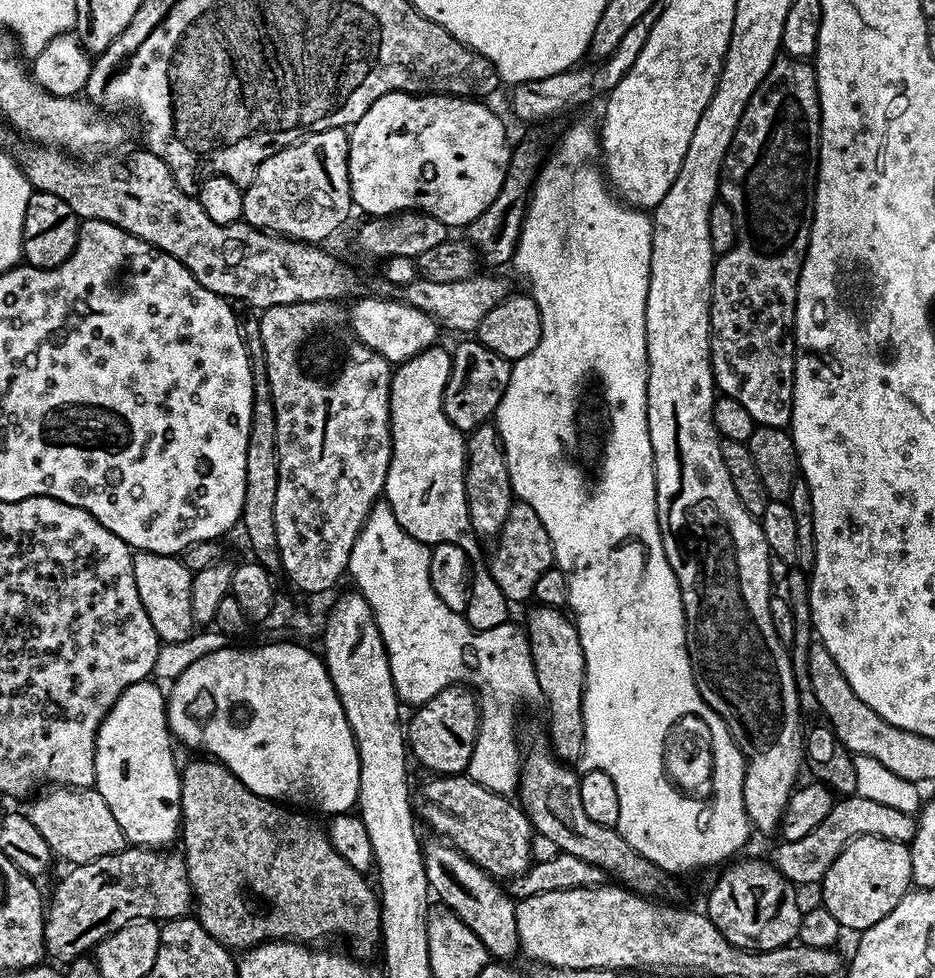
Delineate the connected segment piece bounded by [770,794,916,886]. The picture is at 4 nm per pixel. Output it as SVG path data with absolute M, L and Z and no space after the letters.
M855 794L837 799L833 803L830 814L810 830L810 834L797 840L784 840L770 856L771 863L794 886L800 884L819 885L830 866L834 866L834 858L842 852L854 838L859 836L877 836L894 842L909 845L916 833L916 816L894 810L894 806L886 806L882 802L874 802L870 798L862 798Z

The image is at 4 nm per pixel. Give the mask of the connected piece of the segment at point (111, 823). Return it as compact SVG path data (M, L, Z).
M52 786L44 792L29 808L26 814L34 826L38 826L42 838L50 846L57 857L69 860L69 865L75 866L94 862L106 854L121 852L126 847L122 834L122 826L118 826L114 814L110 814L110 806L106 806L106 798L98 794L95 787L65 788Z

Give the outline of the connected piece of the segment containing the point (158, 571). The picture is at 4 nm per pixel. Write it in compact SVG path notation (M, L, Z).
M137 551L134 562L134 582L138 586L138 598L165 645L180 644L194 629L190 598L194 573L176 556L159 556L153 552Z

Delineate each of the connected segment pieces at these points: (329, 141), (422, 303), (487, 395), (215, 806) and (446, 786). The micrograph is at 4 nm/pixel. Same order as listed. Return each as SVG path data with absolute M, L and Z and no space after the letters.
M331 128L314 132L302 140L280 149L266 158L254 174L254 182L244 192L243 223L263 228L277 236L287 236L289 240L304 240L308 244L320 244L327 236L332 236L354 212L350 174L348 173L348 132L342 128Z
M477 274L462 282L430 282L418 278L414 282L403 285L402 299L410 306L418 306L418 310L430 314L441 329L449 328L452 332L472 334L479 329L482 318L486 318L486 314L497 302L509 295L509 292L510 288L506 281L499 280L496 276Z
M479 339L461 340L464 341L457 348L451 349L452 365L444 391L444 413L459 432L467 434L495 417L502 402L502 394L506 394L506 386L510 382L512 364L506 358L494 354L494 350L480 343Z
M192 758L183 765L179 835L182 840L184 836L182 855L194 897L194 916L206 934L229 950L251 950L270 940L320 942L323 936L345 936L357 957L368 958L364 956L375 948L377 951L381 943L377 889L364 881L365 873L354 870L334 850L327 831L308 816L311 815L254 794L215 758Z
M466 774L432 778L421 790L420 800L418 796L418 816L436 831L433 833L437 837L464 853L493 878L521 876L533 863L534 829L524 809L515 799L482 787Z

